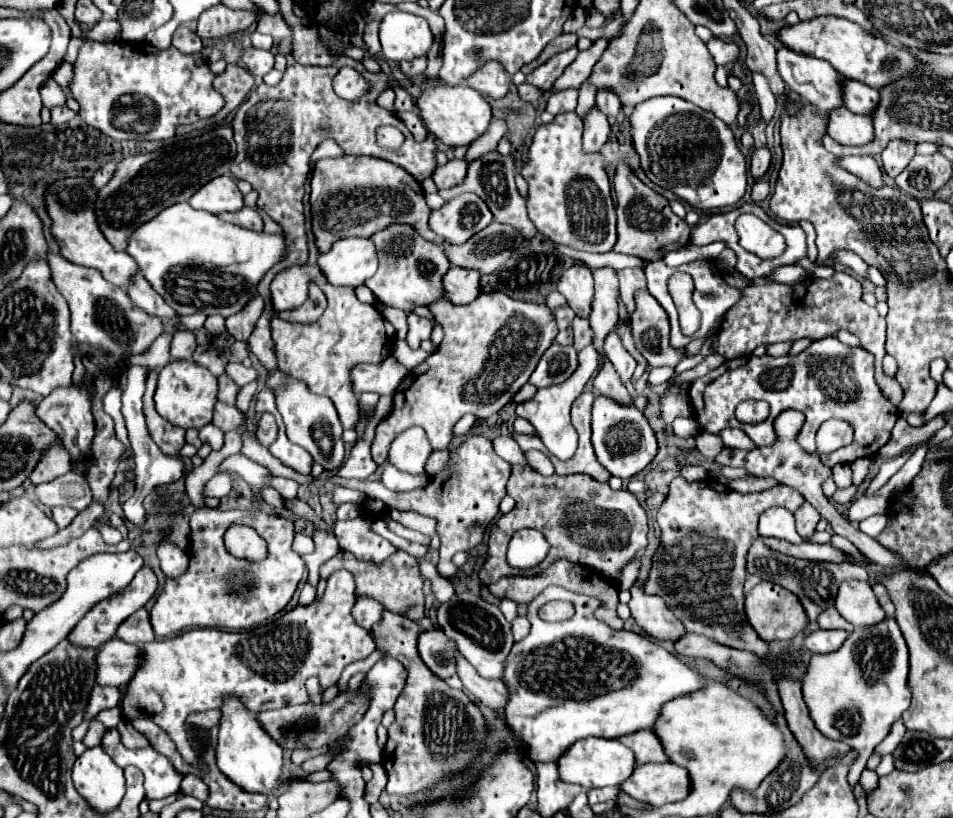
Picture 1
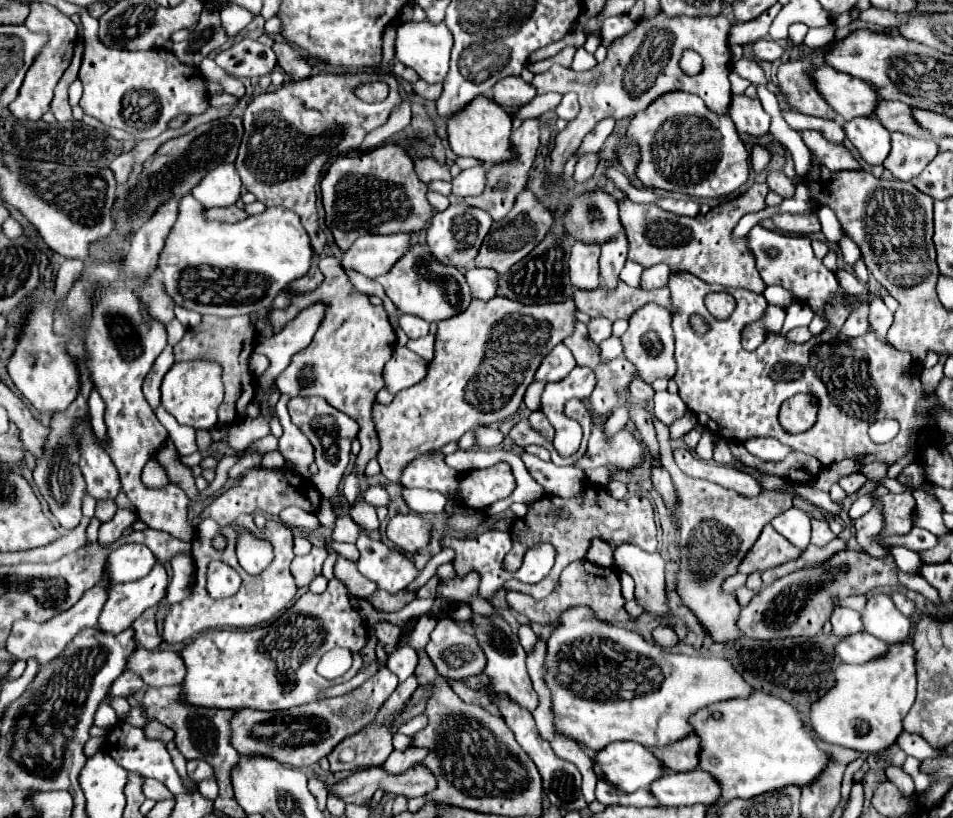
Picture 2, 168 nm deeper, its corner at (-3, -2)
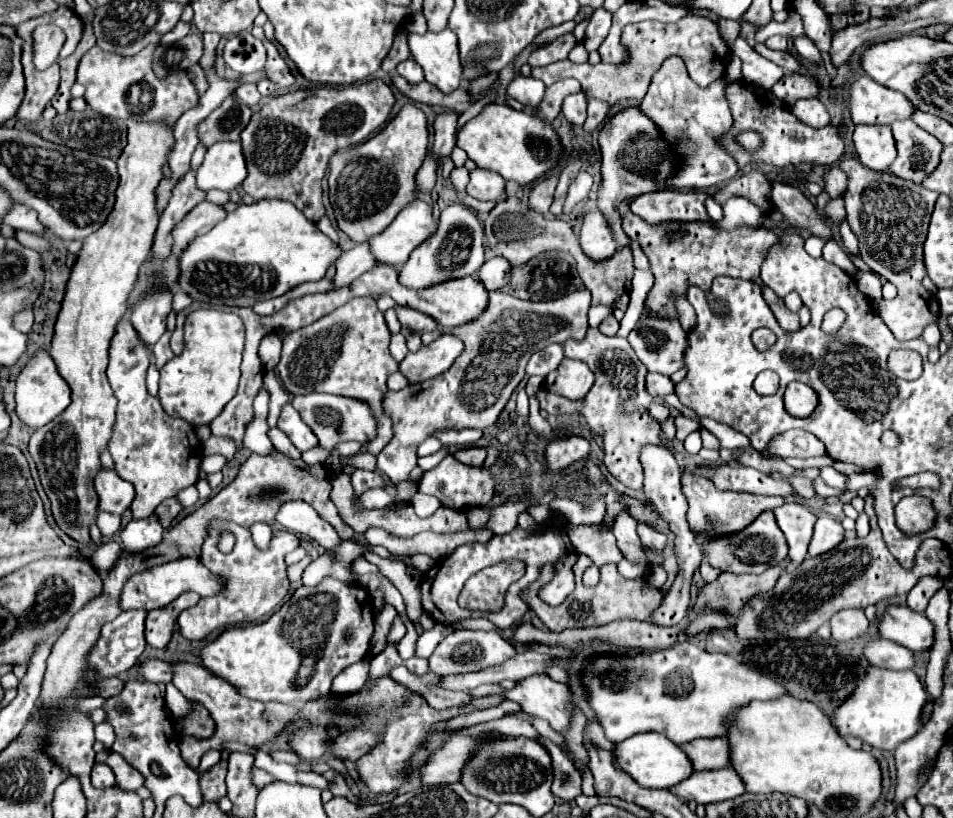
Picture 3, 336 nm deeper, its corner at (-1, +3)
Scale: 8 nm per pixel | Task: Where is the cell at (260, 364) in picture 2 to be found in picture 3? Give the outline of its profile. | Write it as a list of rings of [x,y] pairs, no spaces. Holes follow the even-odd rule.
[[[271,334],[263,338],[259,346],[258,354],[261,356],[262,364],[265,370],[273,370],[279,364],[281,356],[281,338],[277,334]]]

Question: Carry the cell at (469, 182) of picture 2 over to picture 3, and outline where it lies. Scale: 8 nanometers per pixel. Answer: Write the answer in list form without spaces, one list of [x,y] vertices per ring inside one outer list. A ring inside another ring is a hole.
[[[475,168],[475,170],[471,170],[471,180],[467,184],[467,194],[477,198],[477,200],[501,202],[501,200],[507,198],[505,196],[505,180],[495,172]]]

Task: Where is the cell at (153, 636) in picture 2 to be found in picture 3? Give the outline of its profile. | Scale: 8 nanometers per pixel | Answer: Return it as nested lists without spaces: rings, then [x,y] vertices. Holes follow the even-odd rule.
[[[187,592],[185,596],[181,596],[179,600],[173,600],[169,606],[163,606],[159,610],[151,610],[147,614],[147,630],[145,630],[145,638],[147,638],[147,644],[153,646],[153,648],[165,648],[173,636],[173,630],[175,630],[175,624],[177,624],[177,616],[197,604],[199,596],[195,596],[193,592]]]

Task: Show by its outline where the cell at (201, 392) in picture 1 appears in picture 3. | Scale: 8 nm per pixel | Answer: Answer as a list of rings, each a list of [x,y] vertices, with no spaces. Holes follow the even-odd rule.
[[[213,308],[193,310],[185,320],[183,352],[161,368],[159,400],[161,400],[163,410],[169,416],[183,418],[195,426],[209,424],[215,416],[219,416],[219,412],[225,408],[225,404],[235,396],[235,388],[239,382],[239,364],[241,364],[241,354],[243,354],[243,342],[245,342],[245,326],[237,314],[221,312],[221,310],[213,310]]]

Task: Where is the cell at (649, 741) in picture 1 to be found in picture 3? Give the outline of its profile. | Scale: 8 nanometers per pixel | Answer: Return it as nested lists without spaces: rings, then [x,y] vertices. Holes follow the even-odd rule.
[[[699,738],[681,748],[691,756],[695,770],[699,772],[731,766],[731,744],[727,738]]]

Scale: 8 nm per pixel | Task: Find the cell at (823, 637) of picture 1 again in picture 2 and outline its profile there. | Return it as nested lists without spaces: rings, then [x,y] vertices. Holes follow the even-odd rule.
[[[853,633],[845,639],[841,639],[833,651],[841,659],[841,663],[865,663],[871,661],[873,657],[881,657],[885,653],[887,643],[879,641],[877,637],[869,633]]]

